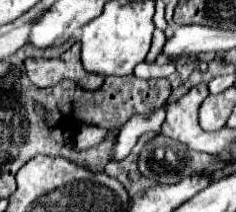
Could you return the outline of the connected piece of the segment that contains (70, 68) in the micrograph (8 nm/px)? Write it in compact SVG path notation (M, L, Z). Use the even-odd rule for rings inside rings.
M74 42L66 54L60 58L27 58L24 61L25 69L28 70L28 78L34 86L46 88L54 86L60 80L74 80L82 88L100 88L104 82L104 76L94 76L92 72L86 72L80 60L80 44Z

